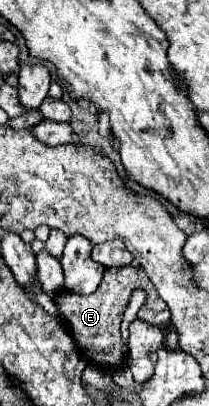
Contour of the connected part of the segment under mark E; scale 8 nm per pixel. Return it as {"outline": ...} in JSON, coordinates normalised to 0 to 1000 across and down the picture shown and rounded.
{"outline":[[[522,658],[502,663],[502,677],[493,677],[493,692],[483,702],[464,707],[455,722],[435,727],[368,727],[349,717],[321,717],[321,712],[292,712],[263,732],[263,746],[273,746],[273,761],[292,766],[292,781],[311,781],[311,800],[359,840],[359,850],[378,855],[388,865],[388,879],[407,884],[416,899],[445,899],[455,909],[483,909],[483,914],[560,914],[560,909],[589,909],[598,899],[598,879],[608,879],[608,845],[589,840],[579,830],[579,786],[589,786],[589,766],[627,736],[627,722],[646,712],[675,712],[703,722],[703,746],[665,761],[665,786],[713,796],[713,800],[799,800],[799,855],[809,865],[866,865],[856,855],[856,830],[847,830],[847,810],[828,805],[818,796],[818,771],[789,751],[789,741],[751,727],[751,717],[732,712],[732,697],[703,687],[703,677],[684,672],[675,658]]]}

